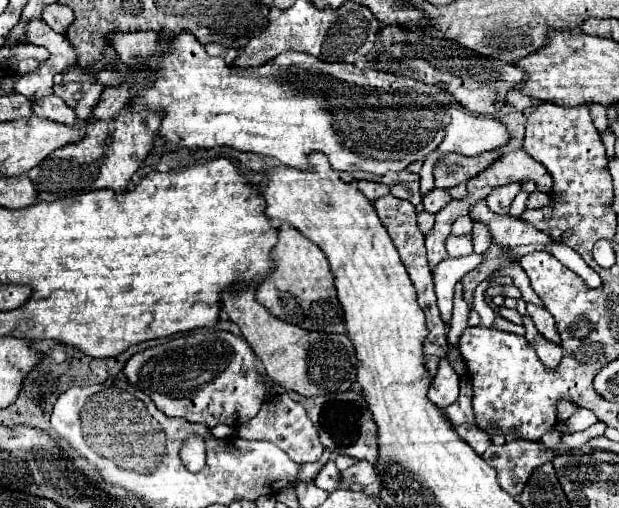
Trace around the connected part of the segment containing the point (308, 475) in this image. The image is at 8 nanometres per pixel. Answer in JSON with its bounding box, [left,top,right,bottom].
[299,452,327,482]

